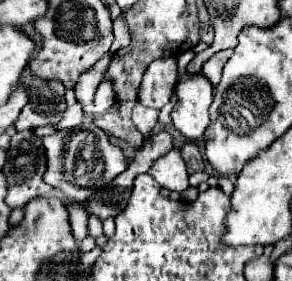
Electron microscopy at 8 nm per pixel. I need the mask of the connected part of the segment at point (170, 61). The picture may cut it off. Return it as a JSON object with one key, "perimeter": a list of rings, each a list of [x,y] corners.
{"perimeter":[[[172,54],[160,56],[144,72],[142,86],[140,86],[140,102],[144,106],[160,110],[164,104],[170,102],[176,82],[178,82],[176,56]]]}

